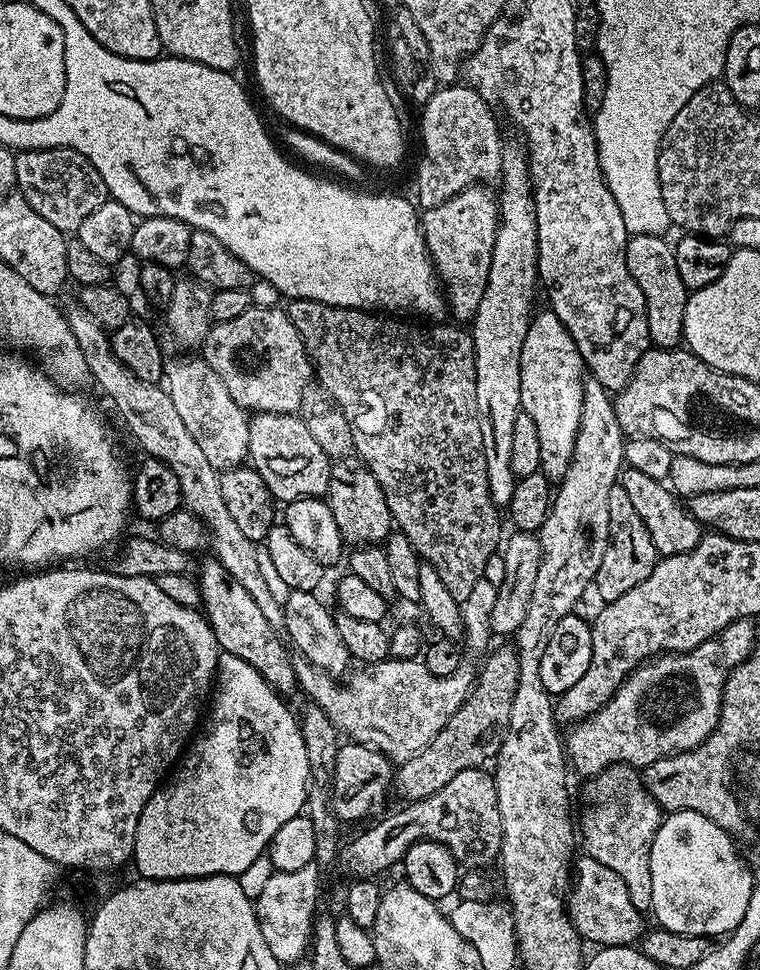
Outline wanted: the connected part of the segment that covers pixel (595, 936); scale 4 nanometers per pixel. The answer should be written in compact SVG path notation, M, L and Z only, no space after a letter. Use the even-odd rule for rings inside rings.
M584 854L581 857L575 861L574 879L566 898L566 911L576 932L583 941L590 941L597 947L635 945L645 933L645 915L631 901L626 882L614 870L603 866L592 856Z

